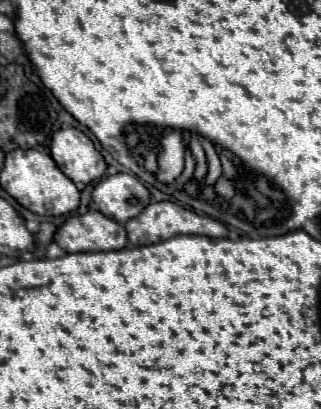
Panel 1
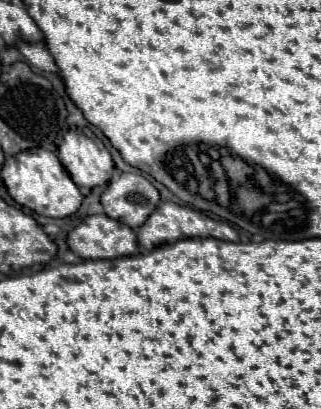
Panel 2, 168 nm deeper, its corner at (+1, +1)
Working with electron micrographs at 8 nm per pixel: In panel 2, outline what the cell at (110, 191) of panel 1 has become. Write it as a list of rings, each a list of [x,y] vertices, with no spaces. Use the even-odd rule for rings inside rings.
[[[121,174],[119,180],[113,180],[107,184],[103,196],[101,196],[101,204],[105,208],[105,214],[109,218],[121,220],[127,226],[131,226],[133,230],[137,230],[153,212],[153,208],[157,208],[159,204],[159,190],[141,174]]]

